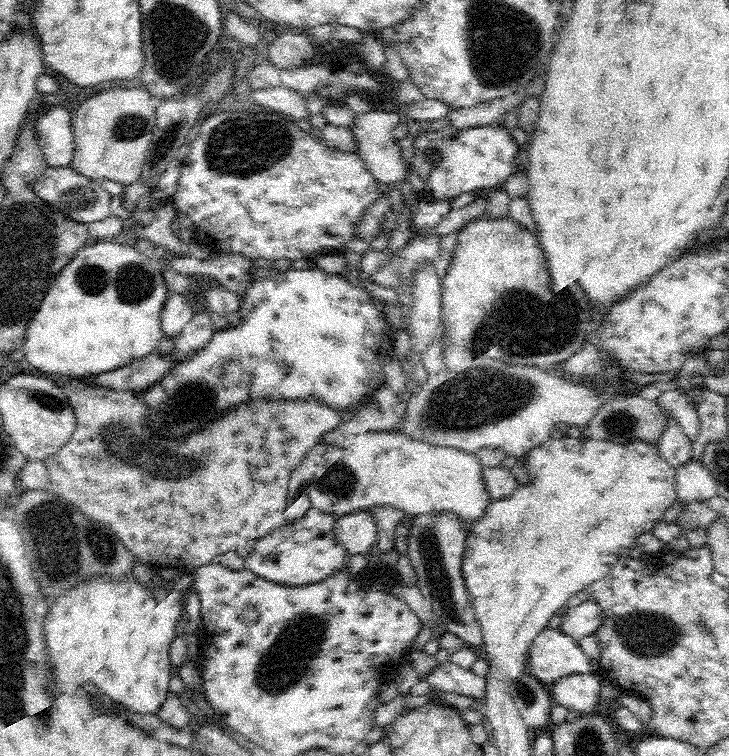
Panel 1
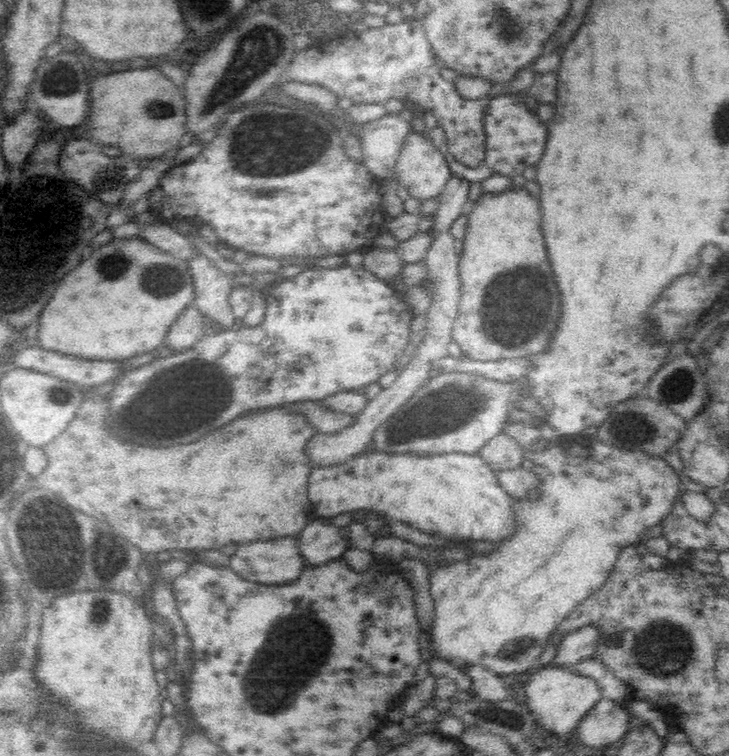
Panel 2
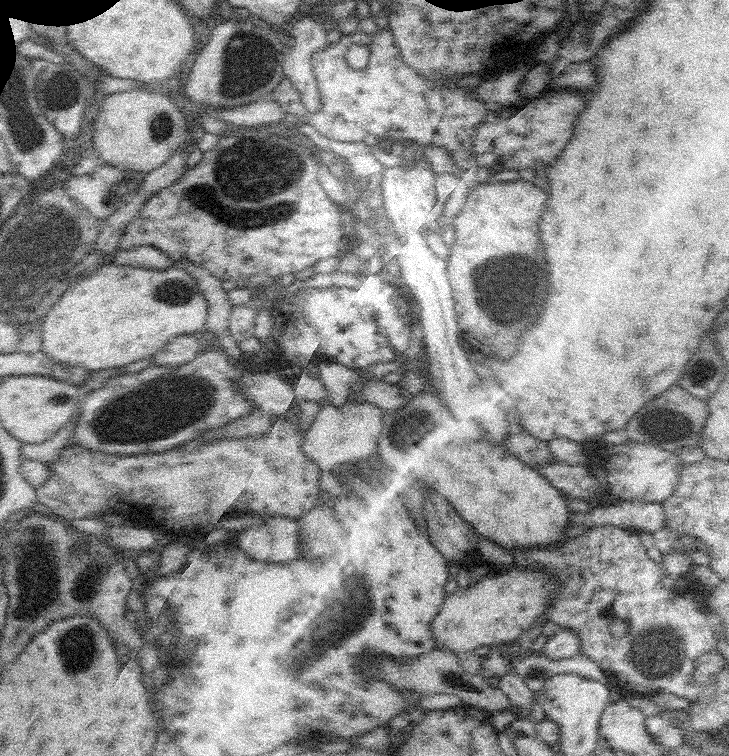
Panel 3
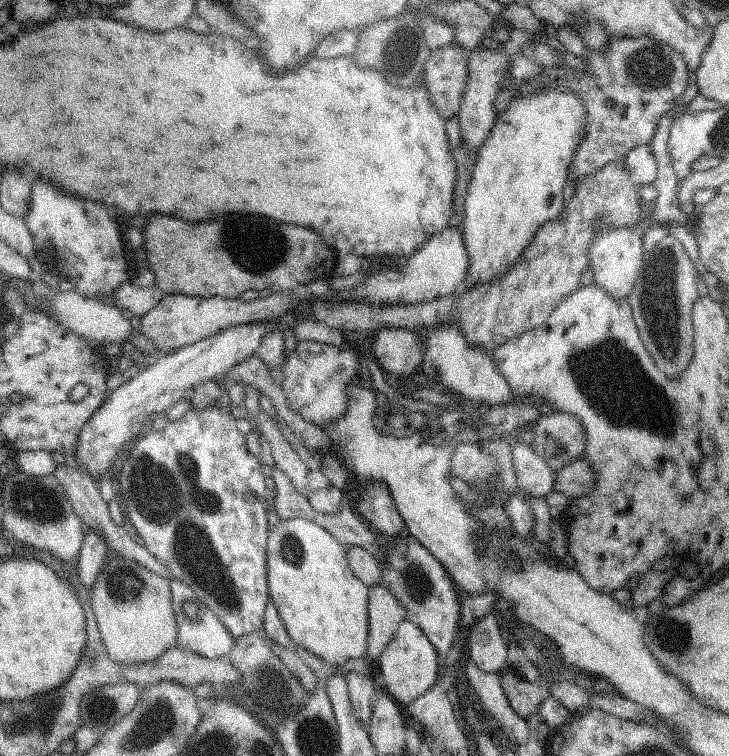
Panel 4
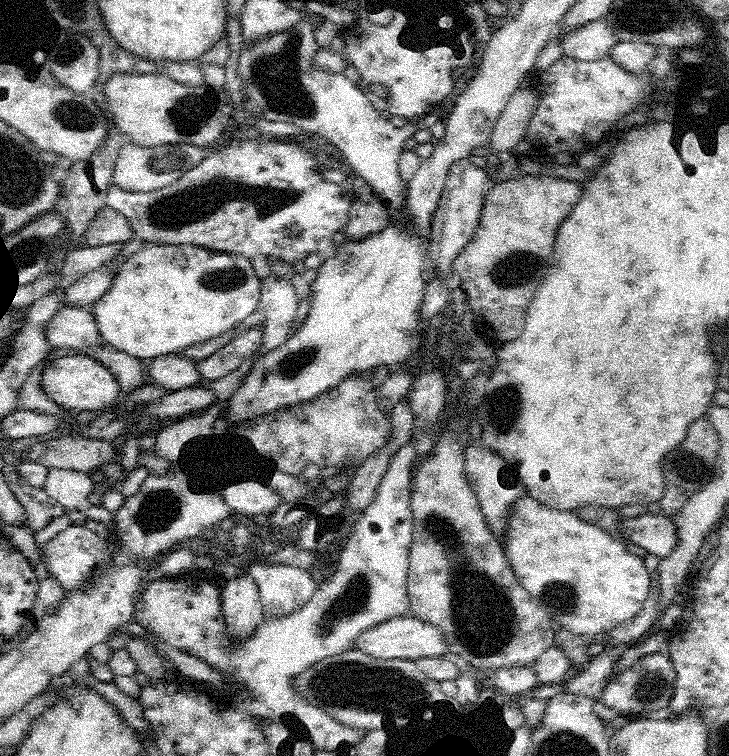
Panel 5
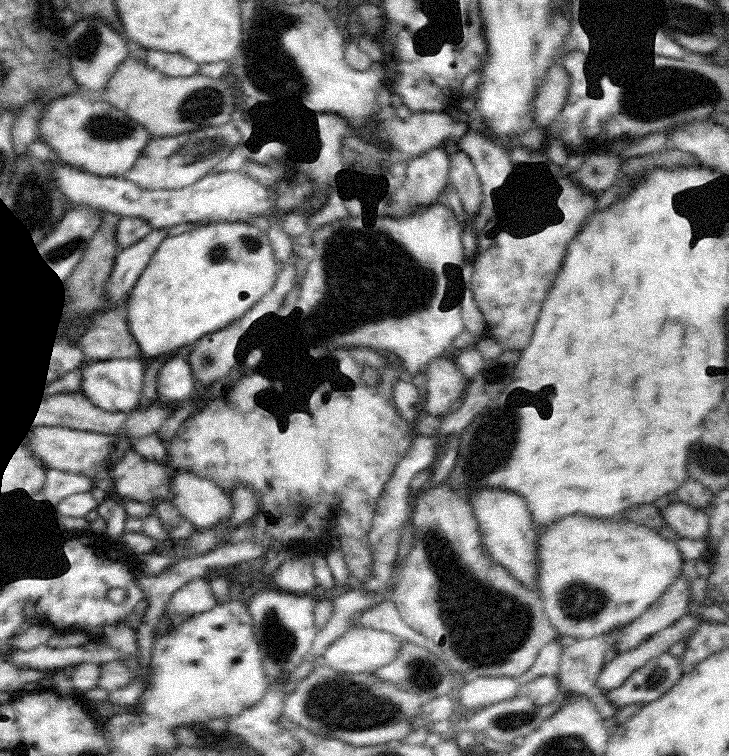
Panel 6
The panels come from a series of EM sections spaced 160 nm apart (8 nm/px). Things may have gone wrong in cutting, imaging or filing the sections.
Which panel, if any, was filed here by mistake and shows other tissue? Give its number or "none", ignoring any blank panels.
none

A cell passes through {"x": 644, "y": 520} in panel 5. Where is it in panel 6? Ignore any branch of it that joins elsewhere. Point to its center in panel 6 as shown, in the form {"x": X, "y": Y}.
{"x": 691, "y": 523}

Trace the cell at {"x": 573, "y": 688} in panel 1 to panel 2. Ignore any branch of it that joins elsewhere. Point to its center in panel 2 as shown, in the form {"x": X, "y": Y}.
{"x": 607, "y": 723}

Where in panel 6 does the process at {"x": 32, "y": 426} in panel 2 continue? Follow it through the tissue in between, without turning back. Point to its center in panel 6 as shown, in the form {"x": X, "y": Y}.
{"x": 111, "y": 385}

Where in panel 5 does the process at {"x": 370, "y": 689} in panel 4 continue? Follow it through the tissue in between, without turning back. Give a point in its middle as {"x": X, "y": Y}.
{"x": 77, "y": 328}

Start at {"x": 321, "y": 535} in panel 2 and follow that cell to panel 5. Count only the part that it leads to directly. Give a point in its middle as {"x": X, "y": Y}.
{"x": 282, "y": 589}

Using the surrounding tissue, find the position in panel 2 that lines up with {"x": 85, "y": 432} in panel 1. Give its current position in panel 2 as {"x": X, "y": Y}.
{"x": 74, "y": 419}

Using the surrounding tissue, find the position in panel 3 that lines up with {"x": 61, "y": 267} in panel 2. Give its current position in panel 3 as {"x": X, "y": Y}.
{"x": 52, "y": 280}

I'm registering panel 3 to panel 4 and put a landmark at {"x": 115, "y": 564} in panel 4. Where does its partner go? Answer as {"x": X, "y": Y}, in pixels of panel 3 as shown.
{"x": 192, "y": 120}

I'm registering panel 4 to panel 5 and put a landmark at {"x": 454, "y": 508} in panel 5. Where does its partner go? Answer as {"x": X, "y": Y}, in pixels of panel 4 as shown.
{"x": 491, "y": 287}

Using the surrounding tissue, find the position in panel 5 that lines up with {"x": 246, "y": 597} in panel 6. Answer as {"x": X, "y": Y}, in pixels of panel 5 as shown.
{"x": 244, "y": 584}

